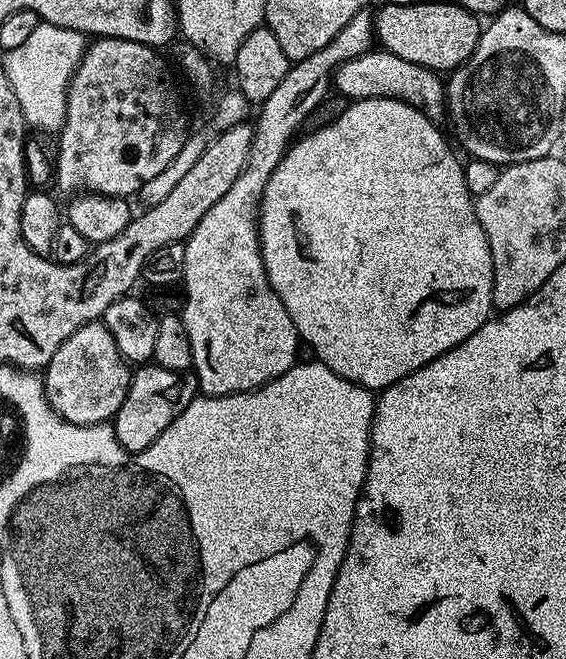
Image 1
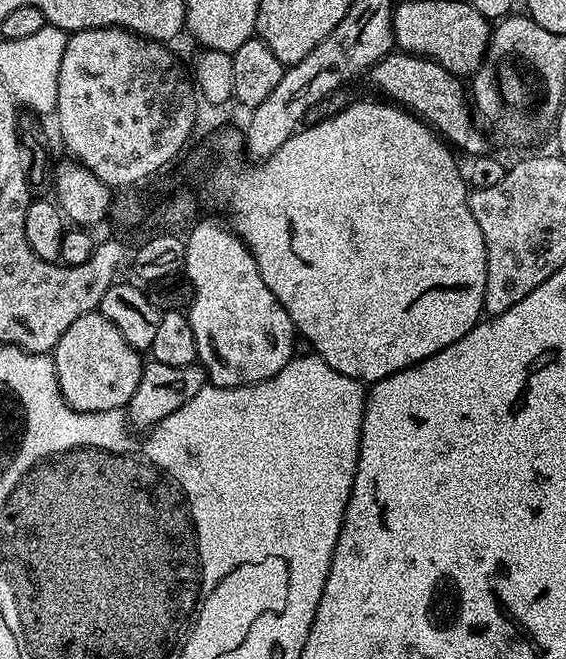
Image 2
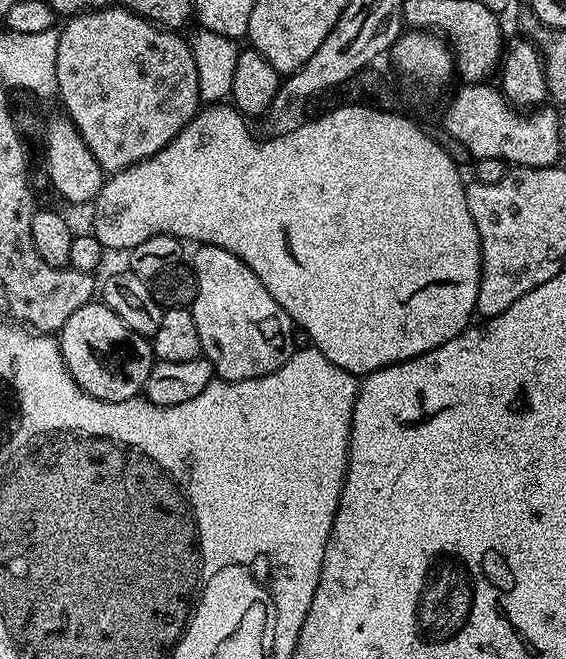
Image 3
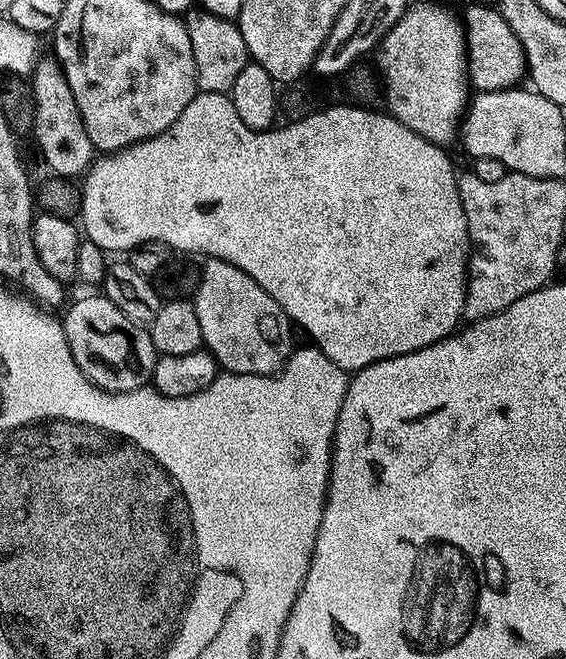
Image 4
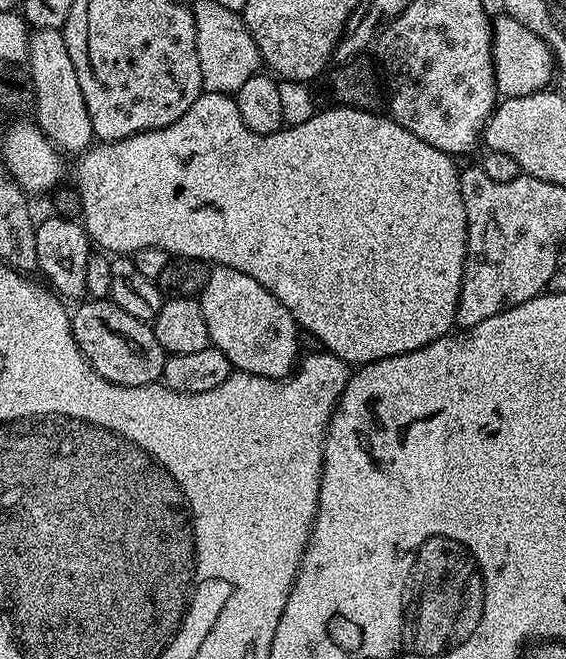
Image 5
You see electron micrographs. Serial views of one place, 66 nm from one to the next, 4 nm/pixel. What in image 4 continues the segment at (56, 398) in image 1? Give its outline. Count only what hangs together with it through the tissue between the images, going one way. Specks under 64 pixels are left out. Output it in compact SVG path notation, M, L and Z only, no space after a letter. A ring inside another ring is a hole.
M108 296L82 297L62 316L62 323L74 362L94 386L107 392L133 392L151 381L158 359L151 331L126 318L126 314L122 314Z

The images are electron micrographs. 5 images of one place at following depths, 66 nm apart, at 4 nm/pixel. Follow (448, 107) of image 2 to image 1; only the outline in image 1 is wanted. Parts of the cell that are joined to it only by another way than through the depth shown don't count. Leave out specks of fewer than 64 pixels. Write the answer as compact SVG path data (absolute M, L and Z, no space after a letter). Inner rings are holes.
M369 50L350 62L342 62L334 73L334 88L345 96L345 101L369 100L375 96L388 96L392 100L405 100L418 111L426 113L431 120L440 122L446 116L446 84L437 73L426 66L406 62L383 50Z

